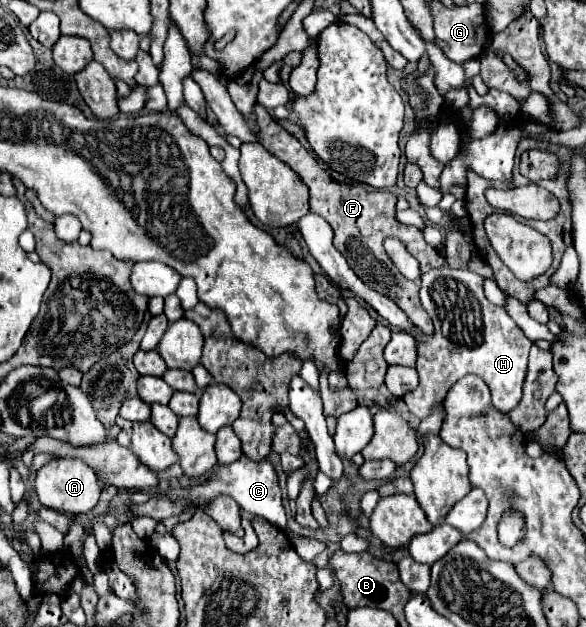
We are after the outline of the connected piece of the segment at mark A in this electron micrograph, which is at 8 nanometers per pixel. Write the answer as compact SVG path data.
M59 458L59 460L47 462L39 470L39 474L35 476L35 492L37 492L39 502L47 508L53 508L53 510L59 510L65 514L85 514L99 502L101 484L99 484L95 472L85 462Z

